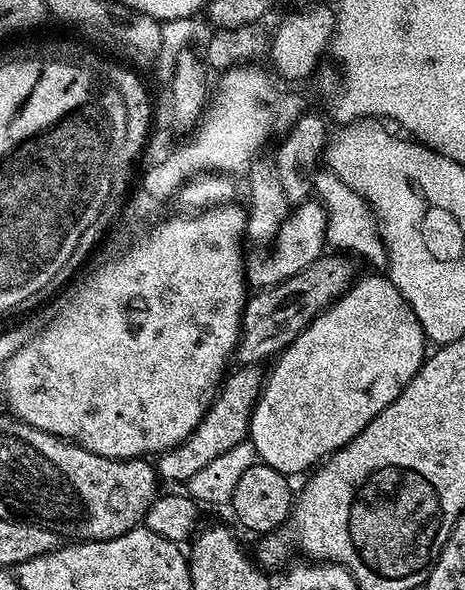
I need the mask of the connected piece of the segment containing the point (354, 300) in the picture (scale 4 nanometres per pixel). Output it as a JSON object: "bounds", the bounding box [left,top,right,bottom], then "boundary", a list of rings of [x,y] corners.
{"bounds":[247,275,427,478],"boundary":[[[369,275],[373,276],[365,276],[362,280],[361,277],[354,279],[351,287],[344,292],[336,302],[330,304],[324,312],[320,312],[318,316],[286,346],[284,352],[280,353],[280,355],[272,361],[272,364],[274,363],[273,369],[267,372],[267,379],[264,381],[261,397],[248,413],[248,416],[250,416],[249,424],[247,423],[247,439],[257,451],[258,461],[267,466],[271,466],[275,470],[279,470],[285,476],[293,478],[296,477],[296,472],[306,471],[305,473],[308,473],[318,462],[324,461],[326,458],[332,456],[333,453],[339,451],[347,442],[354,440],[357,435],[365,429],[367,422],[371,422],[371,418],[375,418],[391,402],[395,402],[397,395],[405,389],[407,382],[411,382],[411,378],[415,378],[415,374],[421,369],[421,365],[425,362],[427,355],[427,347],[425,348],[425,344],[427,345],[427,337],[425,331],[421,329],[421,323],[415,318],[411,306],[405,301],[403,294],[399,294],[399,290],[396,286],[384,275]]]}

